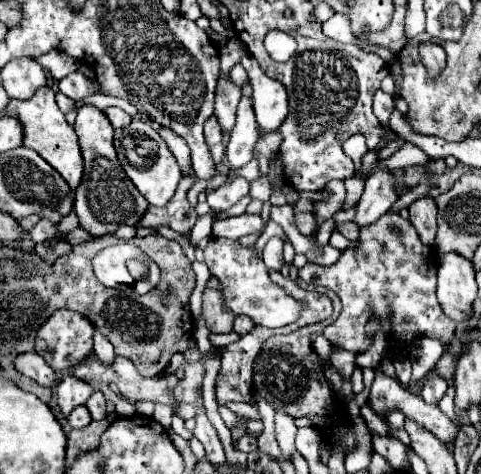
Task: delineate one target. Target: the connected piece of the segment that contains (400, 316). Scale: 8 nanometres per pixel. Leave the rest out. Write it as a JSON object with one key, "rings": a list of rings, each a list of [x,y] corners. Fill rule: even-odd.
{"rings":[[[385,214],[379,218],[379,222],[361,230],[359,248],[341,252],[339,262],[329,268],[313,266],[307,262],[299,270],[299,278],[307,284],[325,286],[339,296],[343,304],[341,316],[329,326],[327,332],[323,332],[323,336],[337,348],[357,354],[365,352],[373,344],[373,336],[365,336],[365,324],[369,322],[371,312],[377,312],[381,316],[379,330],[391,330],[401,322],[413,322],[419,326],[421,336],[439,338],[443,344],[447,344],[455,334],[455,322],[443,314],[435,296],[435,258],[437,252],[431,246],[421,244],[409,220],[403,220],[399,214]],[[389,310],[393,310],[393,314],[389,314]]]}

